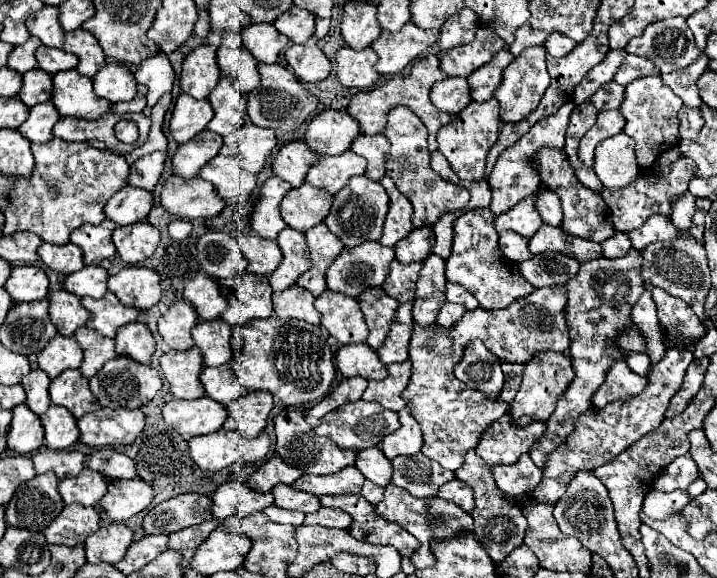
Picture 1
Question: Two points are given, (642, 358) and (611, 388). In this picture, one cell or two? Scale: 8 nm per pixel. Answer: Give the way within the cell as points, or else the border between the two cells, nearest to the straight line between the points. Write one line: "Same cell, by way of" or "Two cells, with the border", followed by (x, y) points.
Two cells, with the border (625, 357), (627, 364), (630, 366), (630, 369), (634, 373), (637, 373), (641, 376), (647, 376)

